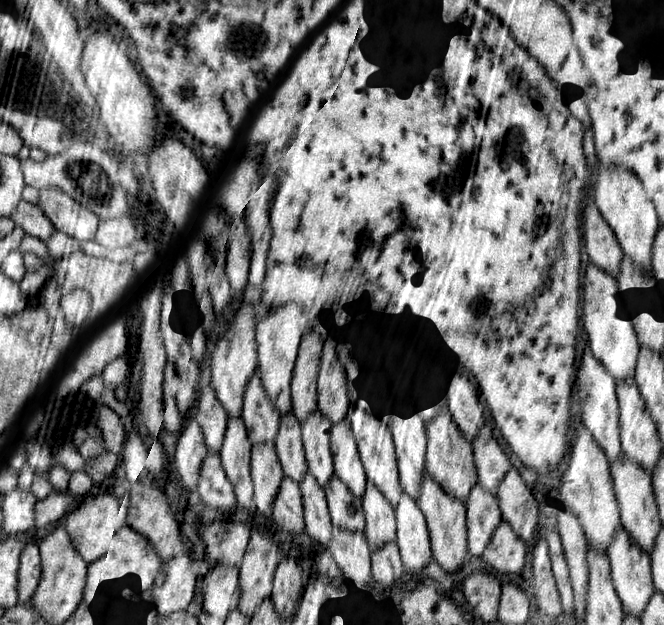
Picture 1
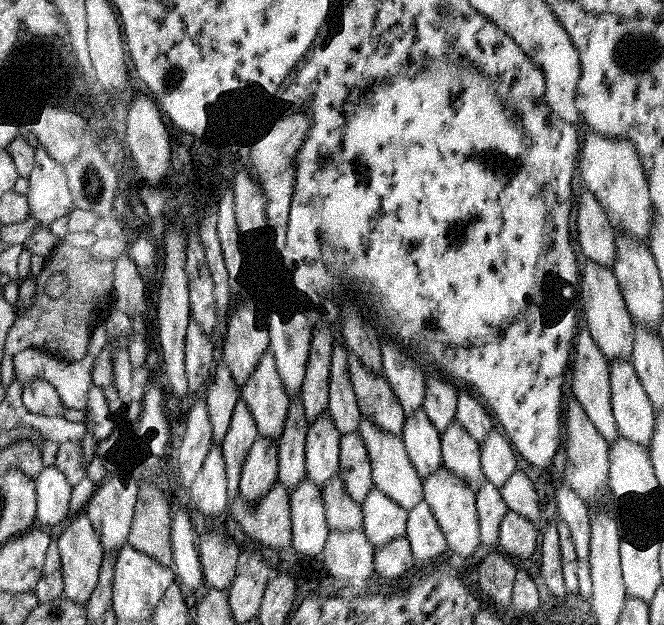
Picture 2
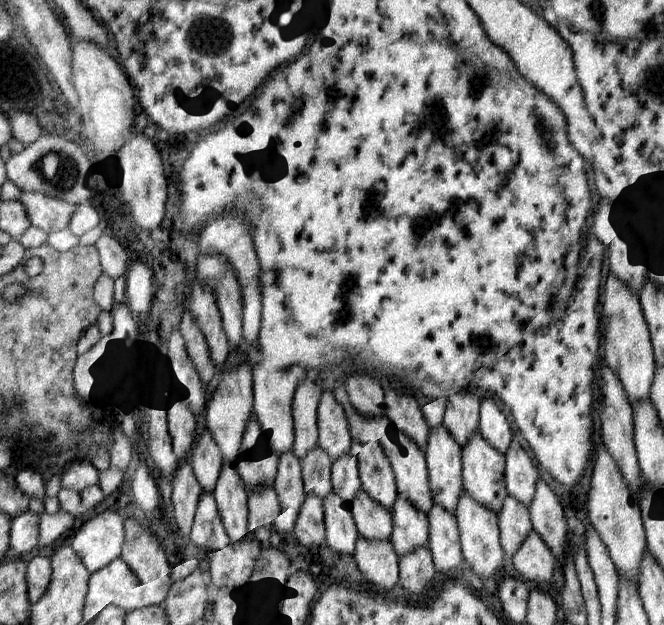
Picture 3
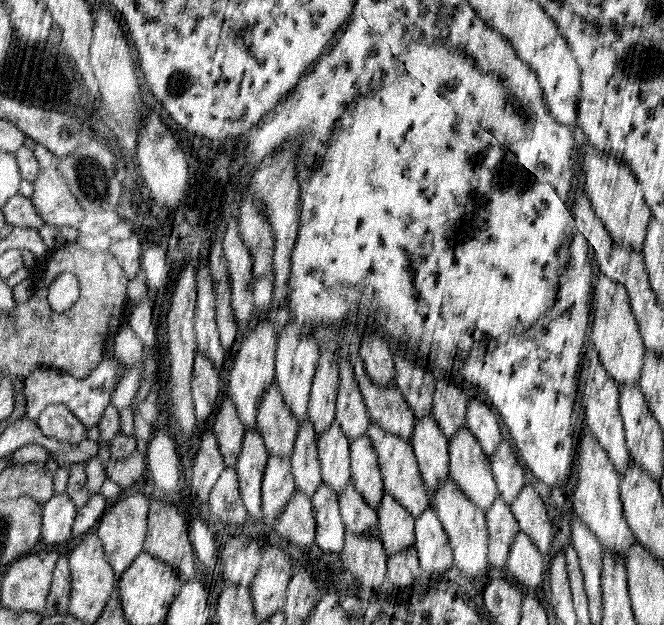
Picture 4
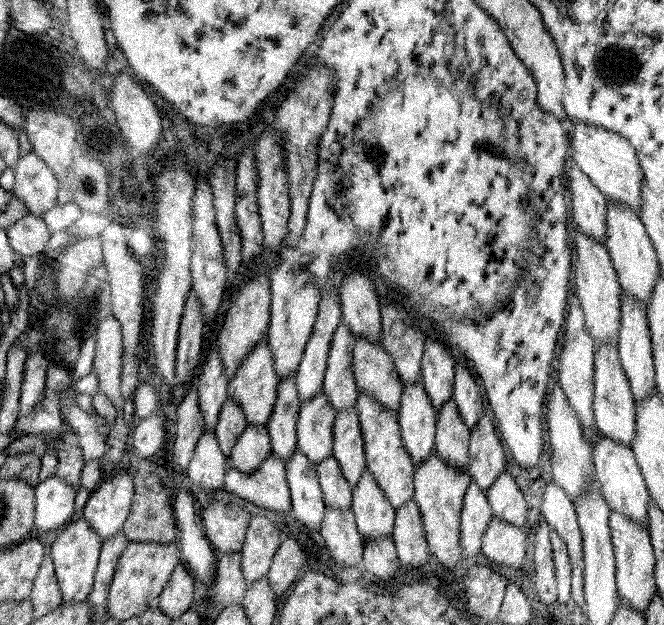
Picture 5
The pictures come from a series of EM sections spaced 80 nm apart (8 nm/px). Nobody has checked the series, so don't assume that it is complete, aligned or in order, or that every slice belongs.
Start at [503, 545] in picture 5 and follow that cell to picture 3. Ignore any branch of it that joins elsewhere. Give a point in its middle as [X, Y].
[534, 561]

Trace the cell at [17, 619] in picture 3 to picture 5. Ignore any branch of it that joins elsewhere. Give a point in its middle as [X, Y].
[10, 577]

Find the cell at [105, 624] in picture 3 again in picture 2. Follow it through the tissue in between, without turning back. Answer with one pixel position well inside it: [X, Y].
[101, 610]

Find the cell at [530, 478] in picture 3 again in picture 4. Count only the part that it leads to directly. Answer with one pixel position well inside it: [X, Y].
[509, 479]

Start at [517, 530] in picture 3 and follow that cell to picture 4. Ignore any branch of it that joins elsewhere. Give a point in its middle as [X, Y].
[501, 523]

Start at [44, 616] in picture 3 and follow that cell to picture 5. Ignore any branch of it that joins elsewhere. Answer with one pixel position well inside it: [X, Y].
[76, 553]

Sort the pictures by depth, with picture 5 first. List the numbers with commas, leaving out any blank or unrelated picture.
5, 2, 4, 1, 3

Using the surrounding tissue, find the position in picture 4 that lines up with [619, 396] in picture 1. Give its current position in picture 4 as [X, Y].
[627, 417]

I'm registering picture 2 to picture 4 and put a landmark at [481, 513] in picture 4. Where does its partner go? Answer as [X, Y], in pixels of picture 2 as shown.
[478, 505]

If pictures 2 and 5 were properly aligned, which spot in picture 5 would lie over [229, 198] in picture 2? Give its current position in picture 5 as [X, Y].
[245, 185]

